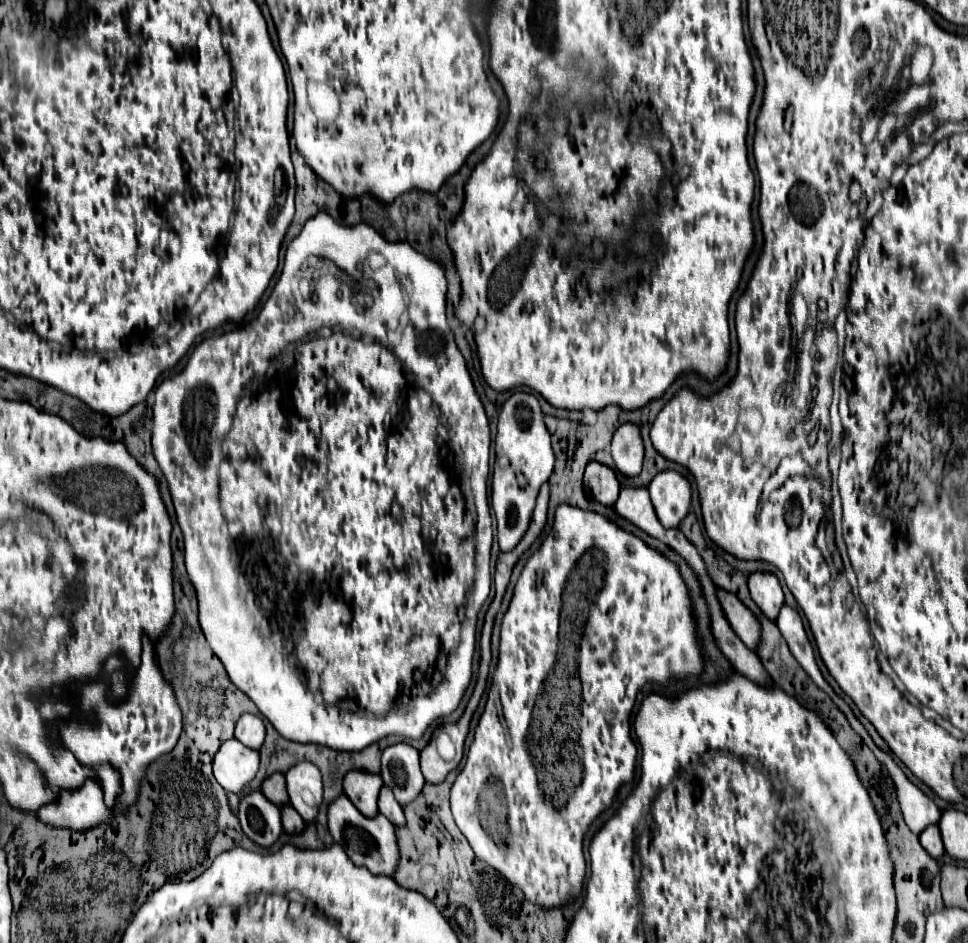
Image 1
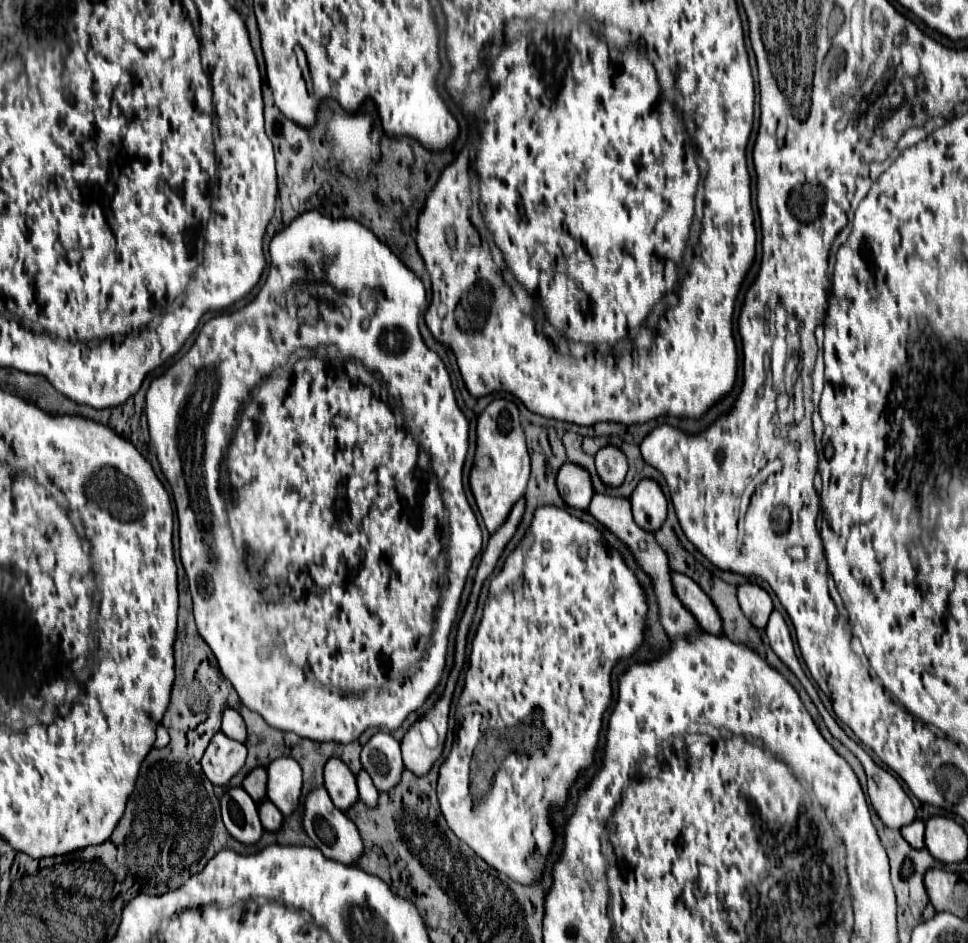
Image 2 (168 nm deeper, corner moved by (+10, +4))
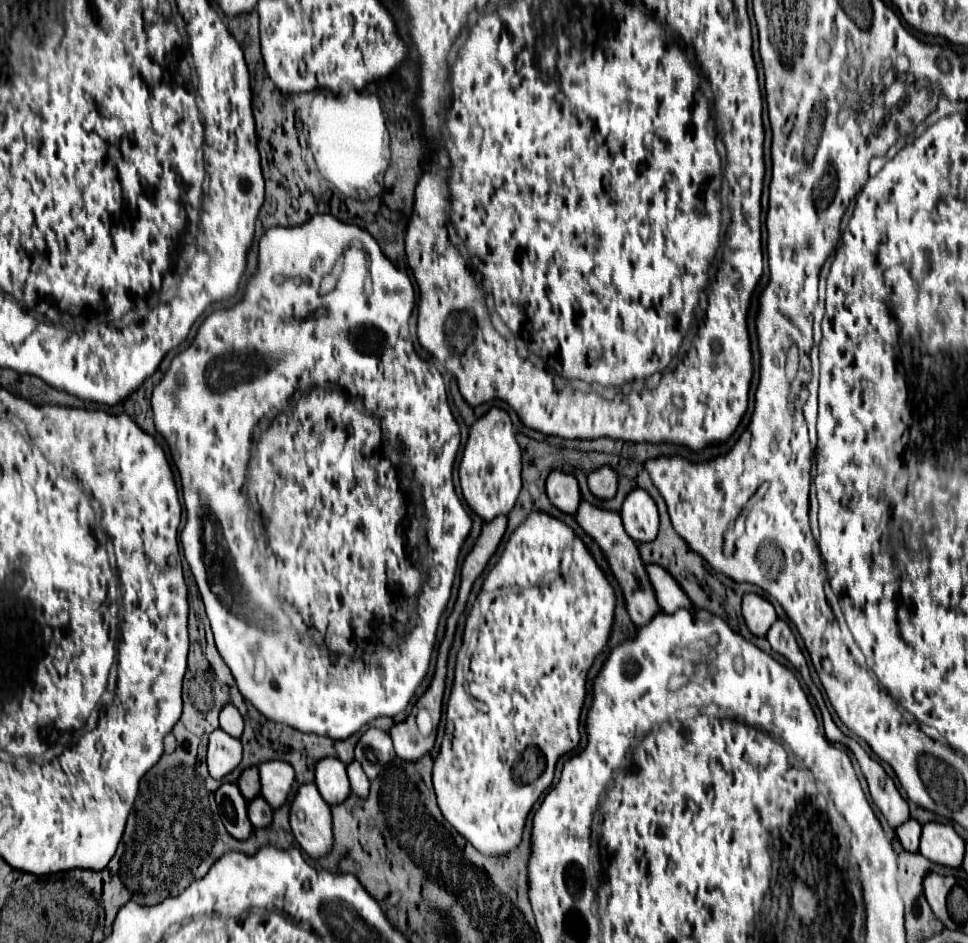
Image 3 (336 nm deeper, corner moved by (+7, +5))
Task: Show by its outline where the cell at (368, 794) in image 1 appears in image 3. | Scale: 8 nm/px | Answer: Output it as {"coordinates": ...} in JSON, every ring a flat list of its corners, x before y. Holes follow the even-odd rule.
{"coordinates":[[325,757,317,763,315,785,329,805,339,805,351,795,347,767,337,757]]}

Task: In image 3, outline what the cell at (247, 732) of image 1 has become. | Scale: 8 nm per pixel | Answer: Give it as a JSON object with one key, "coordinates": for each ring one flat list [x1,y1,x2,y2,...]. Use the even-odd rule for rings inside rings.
{"coordinates":[[229,703,223,707,221,715,219,715,219,721,221,721,221,729,233,737,241,737,243,735,243,717,241,713]]}

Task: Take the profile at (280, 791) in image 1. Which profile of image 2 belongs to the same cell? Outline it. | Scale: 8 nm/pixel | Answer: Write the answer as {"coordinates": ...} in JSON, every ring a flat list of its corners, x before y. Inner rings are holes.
{"coordinates":[[254,768,242,782,242,788,250,794,250,798,260,804,262,800,266,800,266,782,268,782,268,776,266,776,266,770,264,768]]}

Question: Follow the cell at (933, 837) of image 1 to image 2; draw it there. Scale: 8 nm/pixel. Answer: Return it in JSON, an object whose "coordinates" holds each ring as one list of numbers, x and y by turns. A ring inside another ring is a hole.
{"coordinates":[[916,820,908,826,904,826,900,832,902,832,902,838,906,838,906,842,910,846,914,846,918,850,924,848,924,822,922,820]]}

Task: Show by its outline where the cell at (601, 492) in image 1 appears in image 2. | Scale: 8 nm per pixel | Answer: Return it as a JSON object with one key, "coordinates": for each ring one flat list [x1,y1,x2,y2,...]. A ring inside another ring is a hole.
{"coordinates":[[566,462,556,476,556,488,562,496,562,500,578,510,586,510,592,500,592,484,590,474,572,462]]}

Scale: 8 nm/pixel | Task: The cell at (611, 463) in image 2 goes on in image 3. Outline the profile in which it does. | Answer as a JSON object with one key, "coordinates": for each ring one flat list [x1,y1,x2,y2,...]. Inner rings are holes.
{"coordinates":[[603,465,589,473,589,489,599,499,611,499,617,493,619,473,611,465]]}

